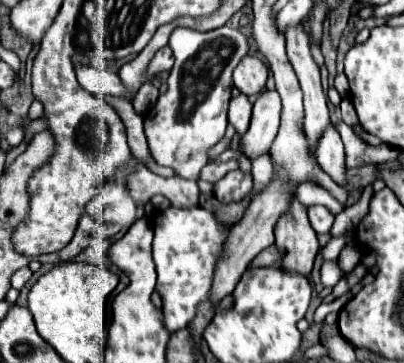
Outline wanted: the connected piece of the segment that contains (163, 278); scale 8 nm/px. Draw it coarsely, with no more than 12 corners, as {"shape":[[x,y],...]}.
{"shape":[[156,213],[166,331],[208,297],[228,233],[212,213]]}

